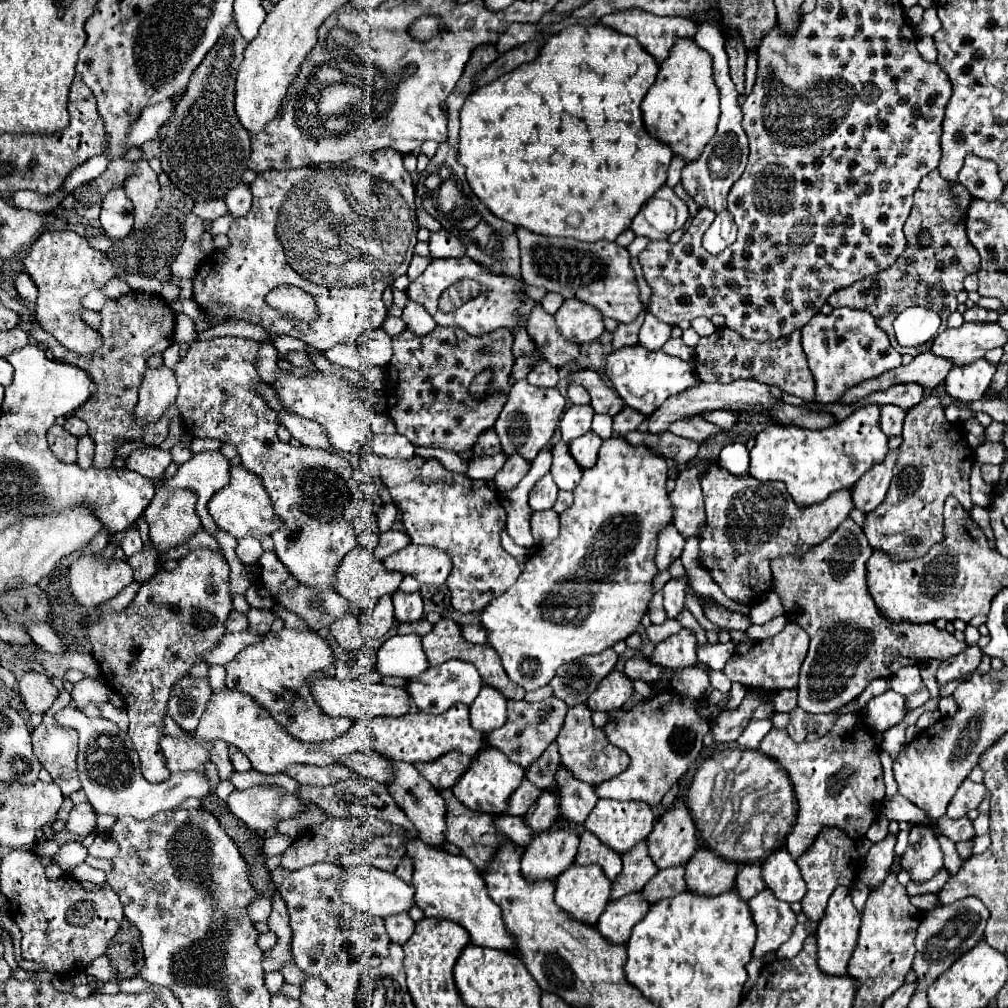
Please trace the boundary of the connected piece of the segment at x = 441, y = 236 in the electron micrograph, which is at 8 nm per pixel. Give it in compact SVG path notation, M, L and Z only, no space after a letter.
M446 229L432 233L428 245L430 245L430 255L432 257L450 259L450 257L464 257L466 255L466 247L460 243L460 239L456 239Z

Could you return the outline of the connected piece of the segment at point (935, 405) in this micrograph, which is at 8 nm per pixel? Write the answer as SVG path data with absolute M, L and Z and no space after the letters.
M930 393L916 407L912 407L904 421L900 457L894 469L894 477L886 499L864 519L864 533L874 549L890 551L890 555L902 555L904 559L924 555L932 547L932 527L940 525L940 513L946 497L958 497L958 501L970 511L970 469L974 451L966 443L966 431L962 423L950 423L944 415L944 405L938 395Z

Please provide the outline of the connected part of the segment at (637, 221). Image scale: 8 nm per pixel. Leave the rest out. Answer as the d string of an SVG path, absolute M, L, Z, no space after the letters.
M638 213L632 221L632 231L636 235L642 235L642 237L648 237L648 239L666 239L671 233L662 233L662 231L656 231L652 225L648 225L648 221L644 219L642 213Z

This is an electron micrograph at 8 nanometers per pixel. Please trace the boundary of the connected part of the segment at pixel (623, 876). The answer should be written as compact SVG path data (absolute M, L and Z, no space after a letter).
M636 843L630 851L622 855L624 867L620 875L612 883L612 895L610 899L618 899L622 895L642 891L642 887L648 883L648 879L658 871L656 863L652 861L648 853L648 843Z

